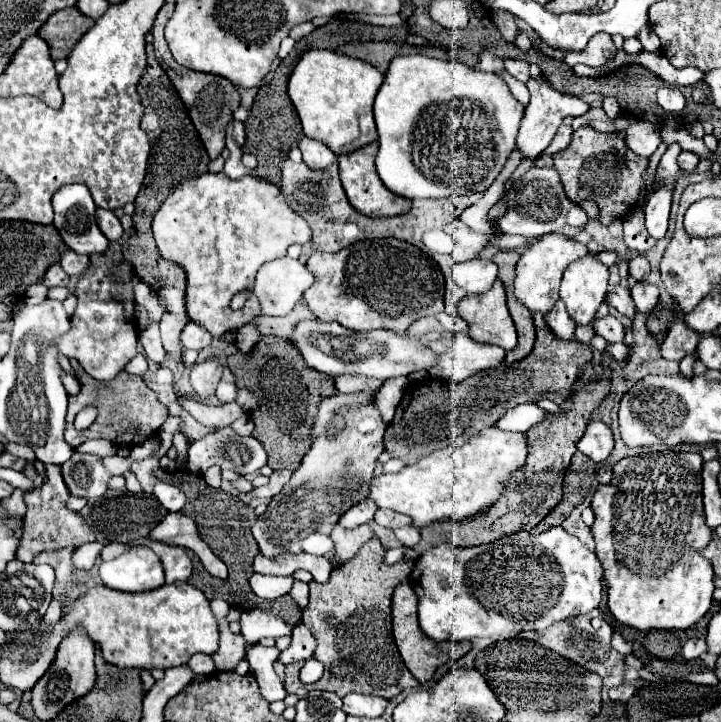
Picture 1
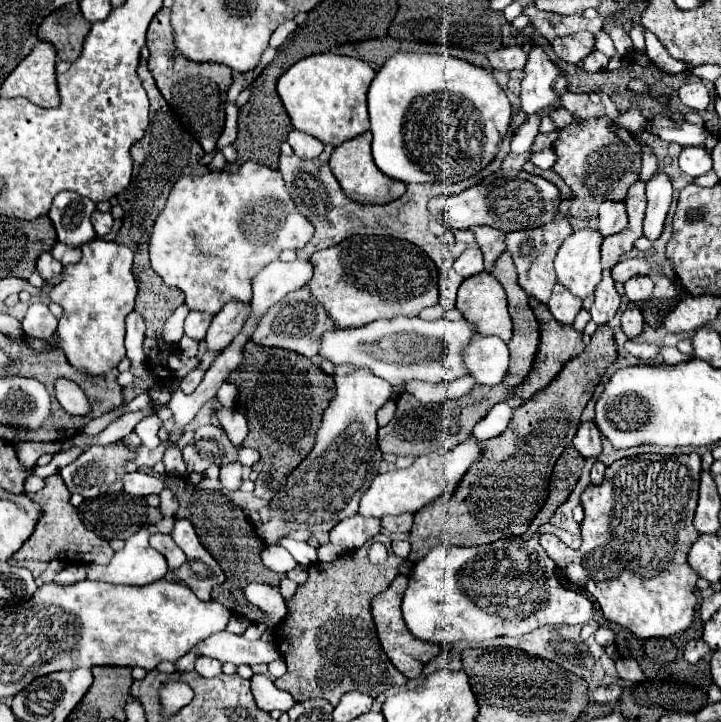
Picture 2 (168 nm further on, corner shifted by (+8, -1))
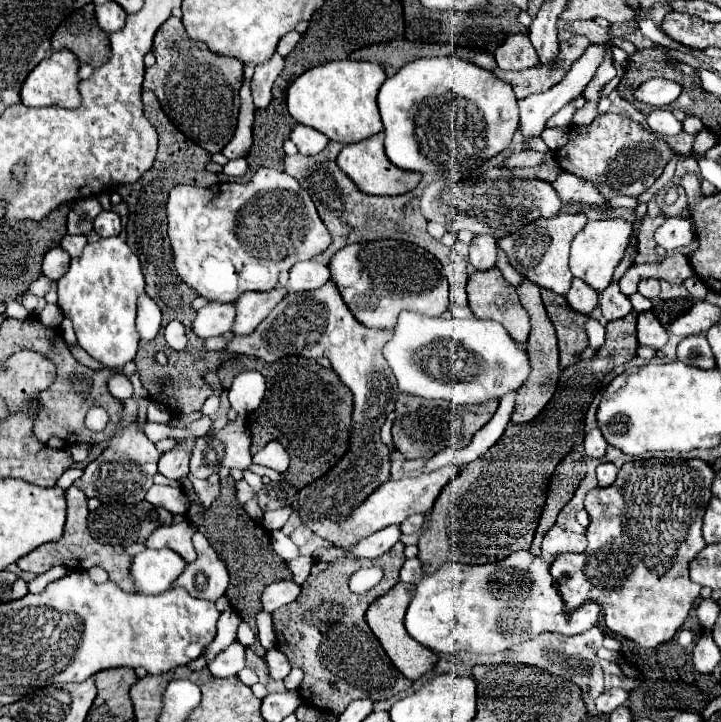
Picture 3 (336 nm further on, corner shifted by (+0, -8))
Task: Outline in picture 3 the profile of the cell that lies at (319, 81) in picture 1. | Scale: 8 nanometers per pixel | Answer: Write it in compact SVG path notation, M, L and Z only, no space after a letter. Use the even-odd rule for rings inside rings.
M358 60L326 62L322 66L306 70L292 82L286 98L288 110L296 122L316 128L330 140L354 144L384 130L376 106L376 94L384 84L384 80L386 74L382 66L374 62L358 62Z

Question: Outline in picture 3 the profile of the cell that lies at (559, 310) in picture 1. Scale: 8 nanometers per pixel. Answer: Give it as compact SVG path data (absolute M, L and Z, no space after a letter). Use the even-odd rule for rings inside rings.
M574 278L572 286L566 294L566 300L572 306L572 310L576 310L580 314L590 314L598 304L598 292L594 288L586 286L586 282L582 282L580 278Z

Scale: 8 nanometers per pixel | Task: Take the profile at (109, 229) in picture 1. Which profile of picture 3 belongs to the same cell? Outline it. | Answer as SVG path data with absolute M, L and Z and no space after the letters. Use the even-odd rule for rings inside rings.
M104 210L96 216L94 220L94 230L98 236L102 238L110 238L110 236L118 236L120 234L120 216L112 210Z

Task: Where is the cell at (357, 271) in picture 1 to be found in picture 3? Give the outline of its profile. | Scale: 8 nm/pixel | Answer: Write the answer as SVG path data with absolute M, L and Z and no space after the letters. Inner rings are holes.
M402 240L348 244L330 260L330 274L350 312L368 328L394 328L402 310L442 316L452 302L442 262L428 250Z

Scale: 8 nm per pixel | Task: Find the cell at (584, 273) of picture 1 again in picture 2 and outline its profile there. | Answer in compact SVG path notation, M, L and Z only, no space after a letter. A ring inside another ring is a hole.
M594 229L574 231L558 249L556 255L556 277L558 283L566 285L572 295L586 299L594 293L602 279L600 269L600 245L602 235Z

